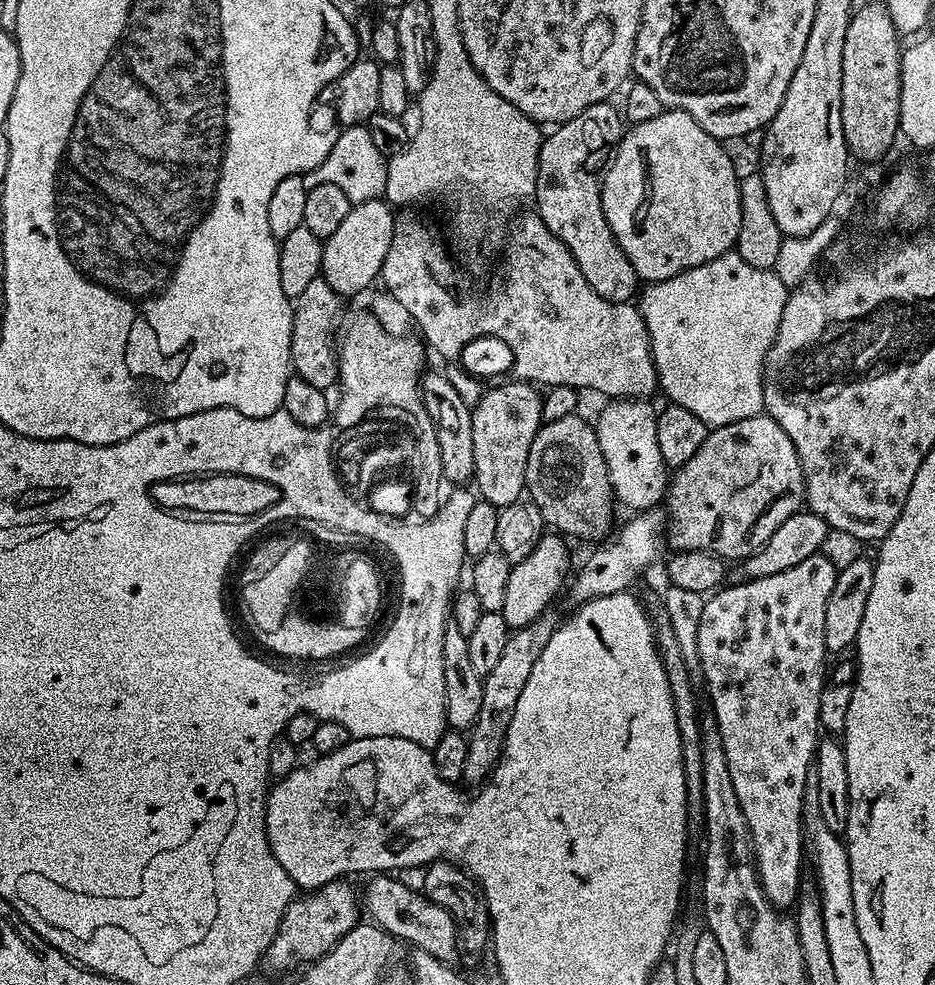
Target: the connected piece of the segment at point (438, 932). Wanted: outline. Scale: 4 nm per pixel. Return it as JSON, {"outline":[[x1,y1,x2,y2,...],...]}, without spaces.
{"outline":[[376,874,371,877,372,880,362,888,362,908,366,913,367,919,373,924,380,925,384,931,389,932,397,941,405,940,408,944,416,944,419,951,429,952,432,956,440,956,448,948,448,924,450,928,450,917,448,912,442,906,430,902,423,892,415,892,406,886,392,874]]}

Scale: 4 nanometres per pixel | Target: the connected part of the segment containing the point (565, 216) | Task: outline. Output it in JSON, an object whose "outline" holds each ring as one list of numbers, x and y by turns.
{"outline":[[612,102,590,106,565,124,553,127,540,145,534,197,540,220,568,247,574,262,578,262,578,270,582,270,582,278,586,278,602,298,619,304,633,299,638,277,634,266,630,266,630,258,626,258,622,246,618,246,610,222,606,222,598,173,609,163,625,131,621,109,617,105,615,108]]}

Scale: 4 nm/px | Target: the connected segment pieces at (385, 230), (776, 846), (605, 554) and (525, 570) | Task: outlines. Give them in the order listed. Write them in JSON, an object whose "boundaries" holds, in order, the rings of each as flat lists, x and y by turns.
{"boundaries":[[[387,199,363,201,353,204,350,214,338,225,338,230,324,240,324,253,320,274,323,280,342,298,356,296,364,292,372,283,380,280,380,271,386,262,386,252,390,250,394,238,396,216,393,205]],[[817,554,806,558,806,562,798,562,798,566,790,566,790,570,782,570,782,574,770,574,770,578,745,579,744,584,721,587,711,593,704,601,702,622,698,622,698,658,700,672,708,683,708,696,712,699,711,715,720,731,720,745,726,754,726,766,730,766,730,778,734,782,734,794,738,796,738,806,746,816,746,826,752,835,752,855,756,861,756,873,760,876,760,885,764,888,768,900,778,910,788,910,796,903,796,892,800,889,800,859,806,856,806,837,804,835,804,790,809,787,810,773,814,768,816,746,822,736,820,715,818,714,818,698,822,698,822,690,826,683,824,677,824,659,830,656,826,648,826,598,830,598,830,590,834,590,838,564,825,554]],[[657,506,650,508,648,511,637,511,632,516,633,520,628,520,620,528,620,533,613,535,606,543,596,546,588,556,588,561,581,566,580,570,575,571,570,587,567,589,568,596,573,600,573,605,579,606,590,602,594,598,606,598,610,594,629,591,633,586,632,583,639,578,640,572,644,572,660,556,660,551,666,548,666,512,663,507]],[[545,534,538,542,538,546,534,546,534,550,530,550,530,554,522,562,512,565,510,579,506,582,505,601,502,602,502,610,500,611,502,618,506,618,506,626,509,630,515,630,534,622,534,618,538,618,542,613,549,611,551,604,548,603,559,594,560,587,562,587,562,592,570,576,570,570,568,574,568,548,564,543,566,543,566,540,563,535]]]}

